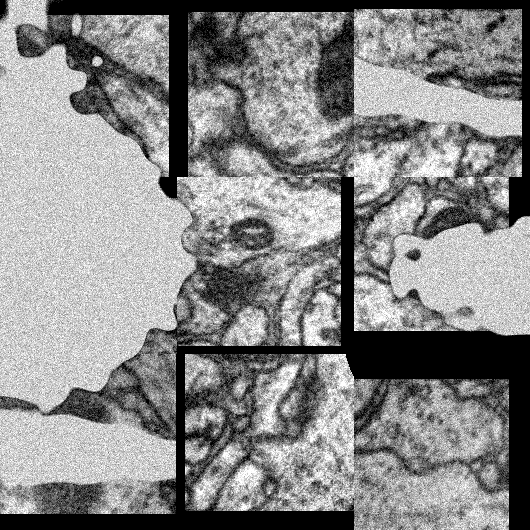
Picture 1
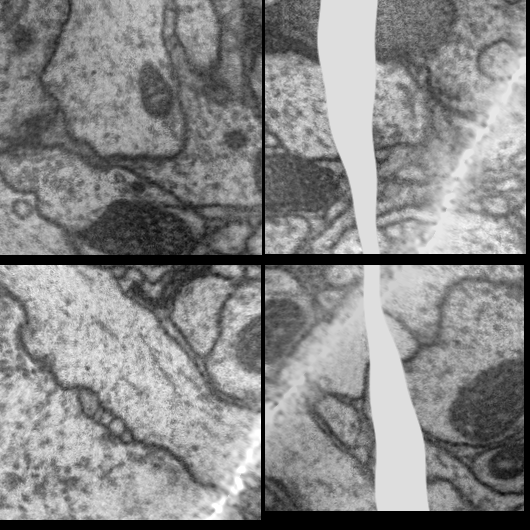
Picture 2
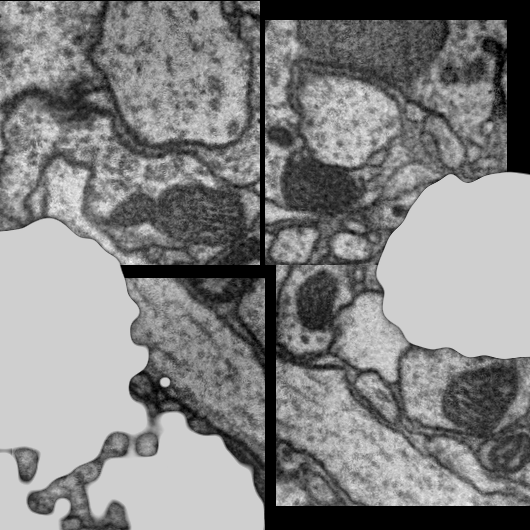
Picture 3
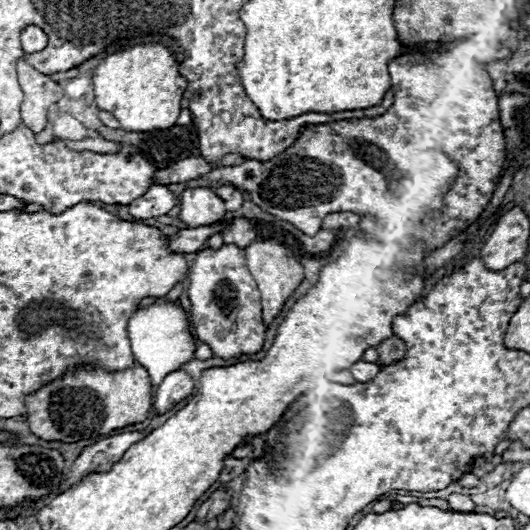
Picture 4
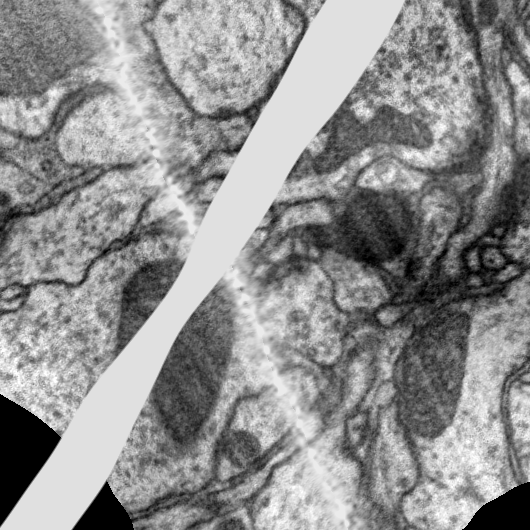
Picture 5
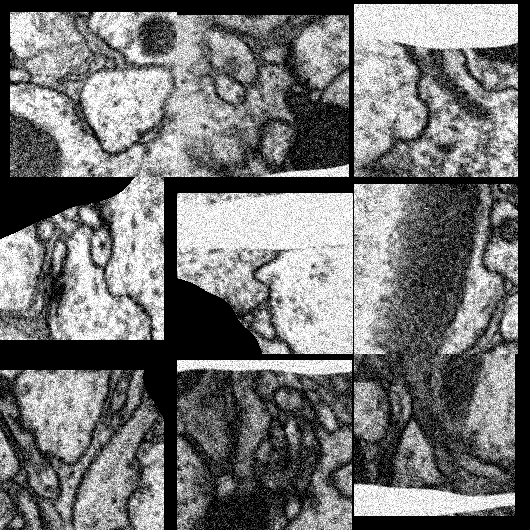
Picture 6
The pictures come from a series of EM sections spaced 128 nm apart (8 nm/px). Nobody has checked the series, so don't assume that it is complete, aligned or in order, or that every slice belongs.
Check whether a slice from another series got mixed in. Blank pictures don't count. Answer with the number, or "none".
none

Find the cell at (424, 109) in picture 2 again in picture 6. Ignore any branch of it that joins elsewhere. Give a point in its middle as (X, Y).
(124, 105)

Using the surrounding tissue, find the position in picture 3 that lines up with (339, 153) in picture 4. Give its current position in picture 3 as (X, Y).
(172, 191)

